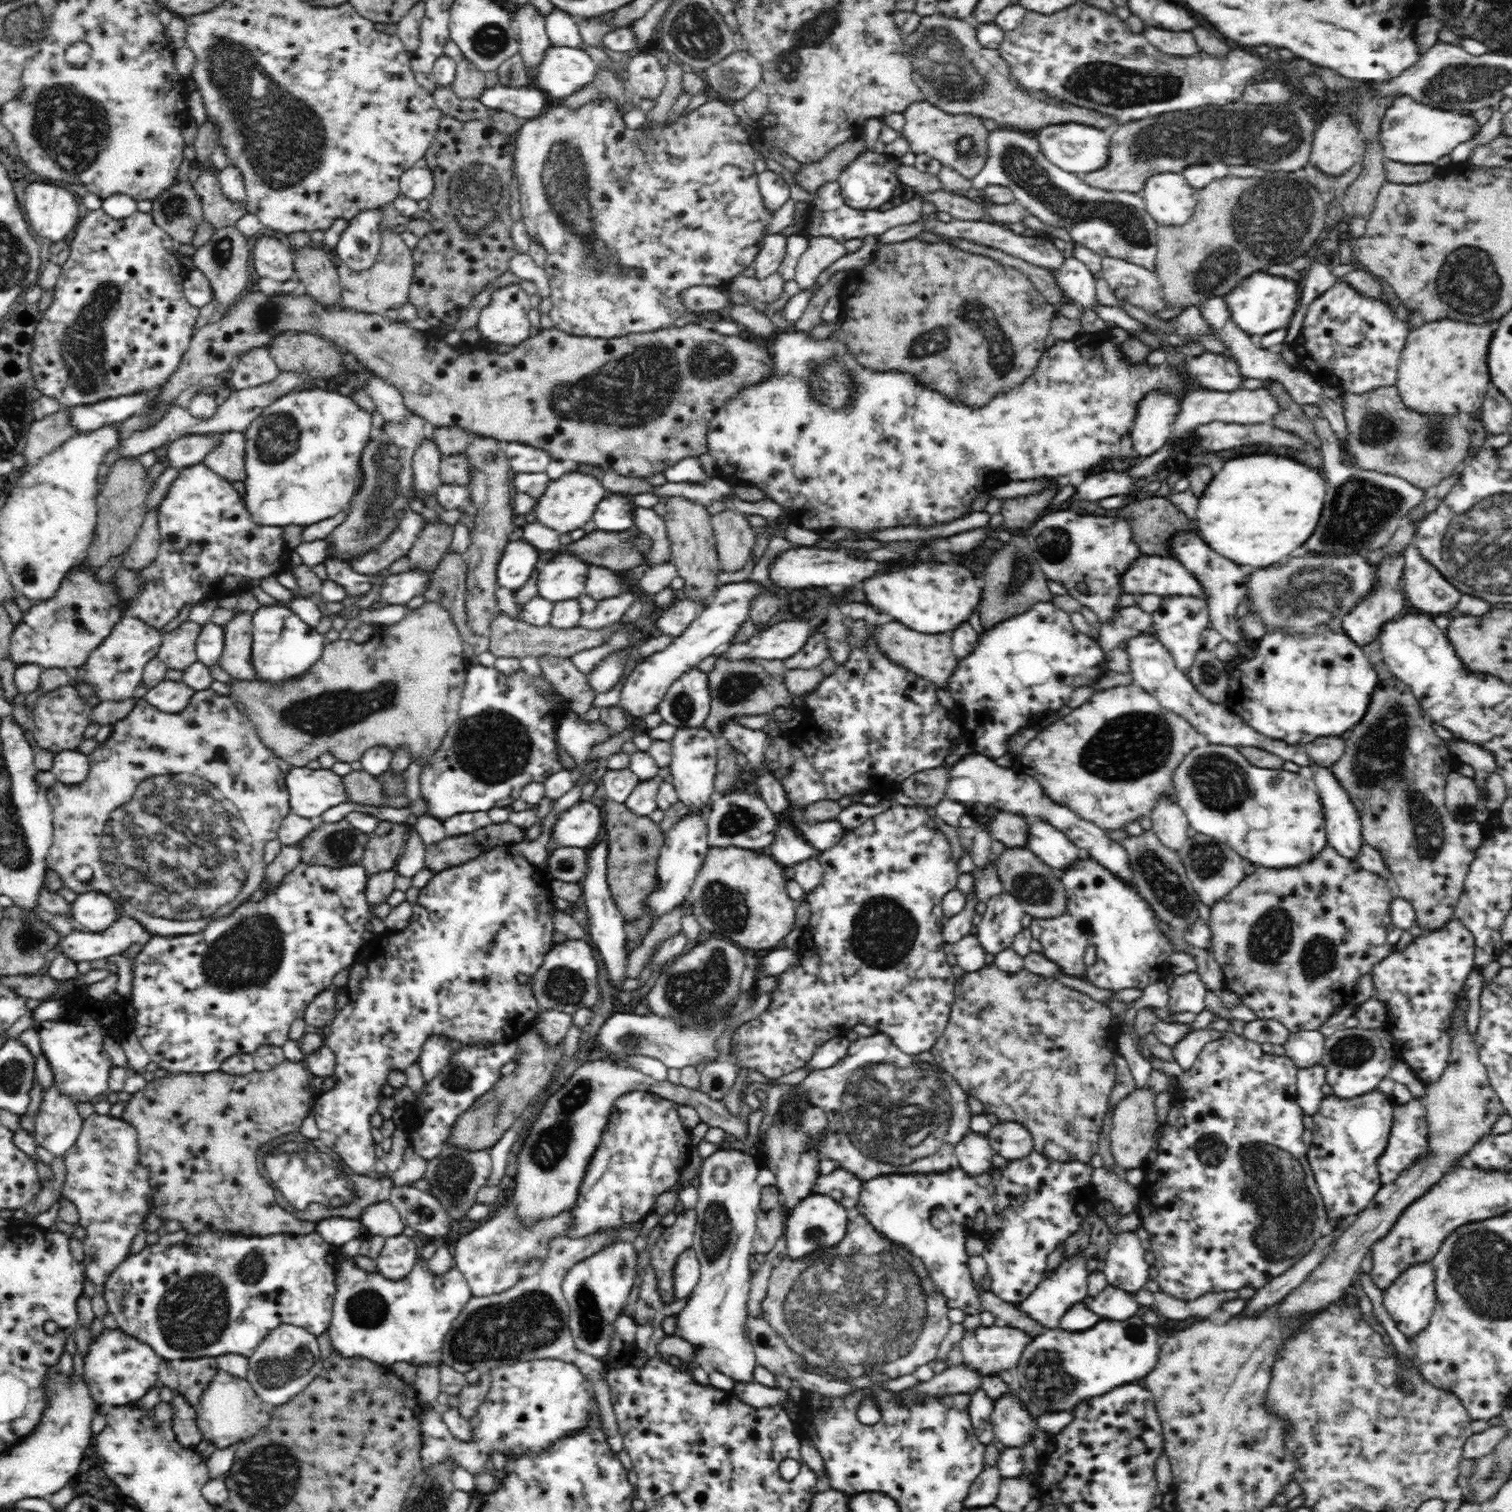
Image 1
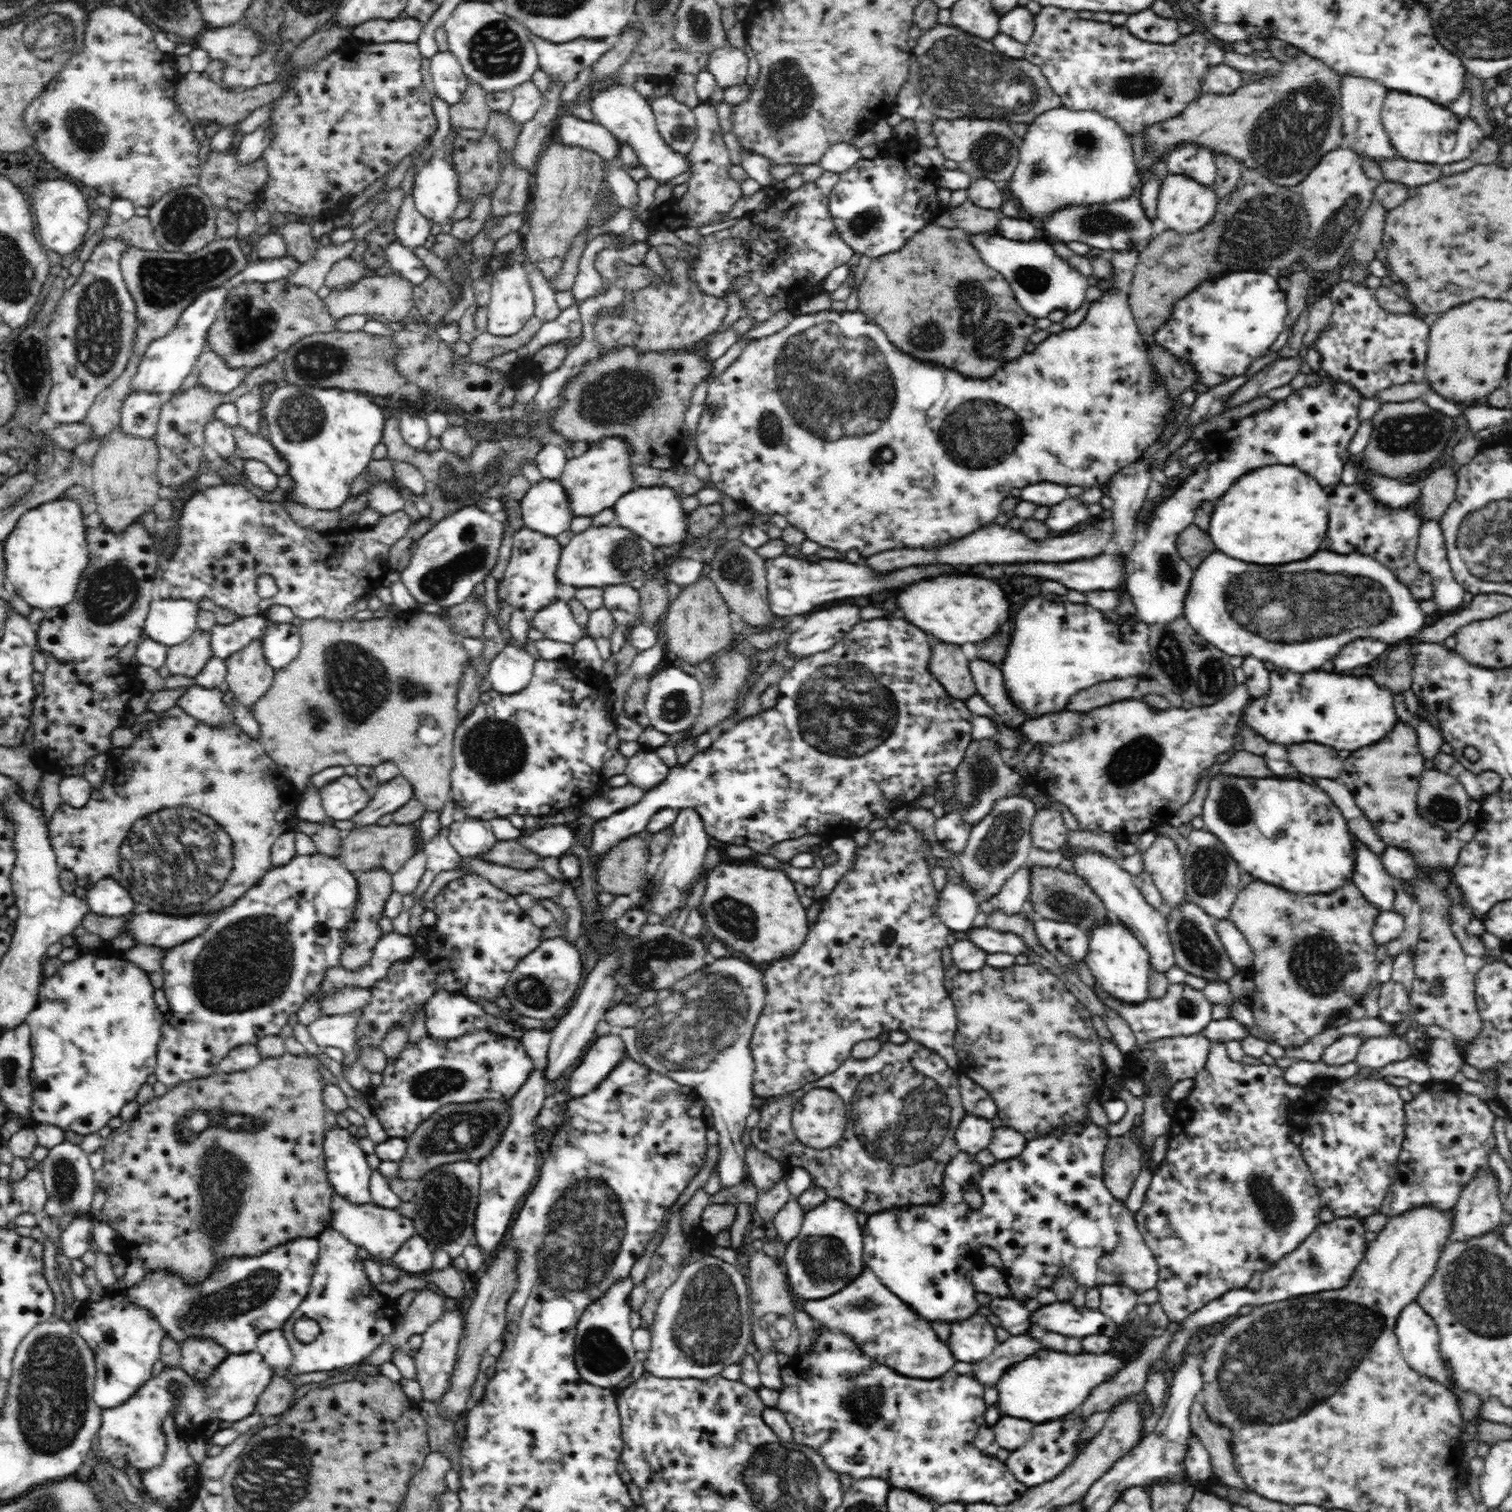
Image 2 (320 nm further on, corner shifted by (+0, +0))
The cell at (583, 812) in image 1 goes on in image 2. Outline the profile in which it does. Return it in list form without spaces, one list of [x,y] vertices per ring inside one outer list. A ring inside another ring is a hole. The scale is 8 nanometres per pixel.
[[[555,824],[536,830],[528,838],[520,837],[519,840],[540,857],[557,857],[566,855],[566,852],[576,844],[576,829],[566,824]]]

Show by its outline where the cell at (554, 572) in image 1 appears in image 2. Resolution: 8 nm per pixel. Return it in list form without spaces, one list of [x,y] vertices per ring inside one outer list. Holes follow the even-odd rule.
[[[616,524],[588,528],[575,534],[570,542],[561,548],[555,572],[556,581],[558,585],[586,589],[645,580],[658,568],[654,560],[654,548],[644,537]]]

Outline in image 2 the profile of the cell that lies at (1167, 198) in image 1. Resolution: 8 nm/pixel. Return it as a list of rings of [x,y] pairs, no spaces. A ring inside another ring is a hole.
[[[1169,174],[1160,183],[1155,216],[1170,230],[1190,234],[1200,230],[1212,218],[1218,198],[1211,187],[1183,175]]]

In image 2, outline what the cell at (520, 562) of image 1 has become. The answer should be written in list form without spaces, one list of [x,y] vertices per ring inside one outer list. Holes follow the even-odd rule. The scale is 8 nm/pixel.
[[[526,527],[516,531],[511,555],[504,572],[504,581],[508,583],[512,607],[533,614],[558,599],[558,581],[555,572],[561,548],[556,537],[549,537]]]

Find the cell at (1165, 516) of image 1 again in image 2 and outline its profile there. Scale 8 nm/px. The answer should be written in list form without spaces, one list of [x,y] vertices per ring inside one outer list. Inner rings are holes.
[[[1194,521],[1183,528],[1176,537],[1178,554],[1196,571],[1206,556],[1214,554],[1215,544],[1208,532],[1202,530]]]

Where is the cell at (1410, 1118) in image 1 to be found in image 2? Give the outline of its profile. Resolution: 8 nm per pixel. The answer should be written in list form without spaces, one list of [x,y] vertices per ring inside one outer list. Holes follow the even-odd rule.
[[[1451,1081],[1435,1082],[1424,1086],[1424,1091],[1404,1104],[1404,1135],[1402,1148],[1395,1166],[1392,1184],[1382,1202],[1380,1213],[1393,1217],[1411,1207],[1438,1206],[1441,1210],[1450,1210],[1458,1202],[1462,1189],[1480,1167],[1488,1167],[1488,1153],[1496,1146],[1494,1122],[1496,1110],[1491,1102],[1482,1102],[1480,1098],[1463,1092]]]

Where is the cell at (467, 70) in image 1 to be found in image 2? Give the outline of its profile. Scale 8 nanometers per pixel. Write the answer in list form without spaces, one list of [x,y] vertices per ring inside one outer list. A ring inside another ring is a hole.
[[[468,81],[459,102],[450,106],[450,121],[456,129],[483,130],[493,111],[489,108],[488,94],[478,82]]]

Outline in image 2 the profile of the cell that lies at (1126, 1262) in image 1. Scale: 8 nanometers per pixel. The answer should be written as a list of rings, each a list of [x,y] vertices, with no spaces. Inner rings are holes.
[[[1128,1283],[1103,1284],[1099,1286],[1099,1291],[1100,1311],[1119,1325],[1130,1320],[1134,1308],[1141,1301],[1138,1290]]]

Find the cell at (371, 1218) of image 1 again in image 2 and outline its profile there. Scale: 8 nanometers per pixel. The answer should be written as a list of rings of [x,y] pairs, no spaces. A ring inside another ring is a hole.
[[[330,1184],[330,1188],[331,1226],[358,1248],[365,1248],[378,1261],[391,1259],[392,1255],[409,1238],[418,1235],[411,1217],[402,1216],[396,1212],[396,1209],[380,1207],[373,1202],[370,1204],[353,1204],[337,1194],[337,1190],[332,1184]]]

